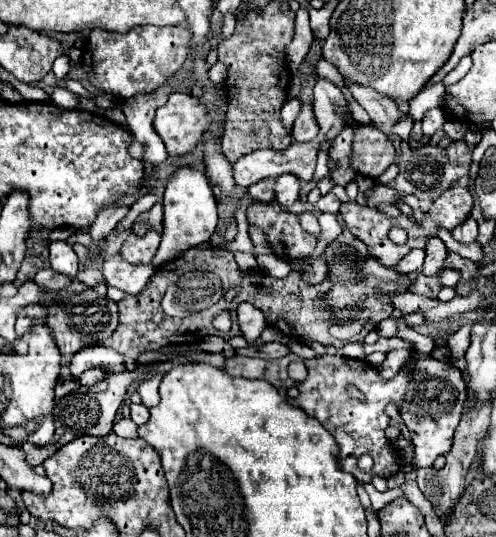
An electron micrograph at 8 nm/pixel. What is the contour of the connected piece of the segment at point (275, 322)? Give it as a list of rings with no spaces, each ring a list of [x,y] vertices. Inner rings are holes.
[[[337,214],[337,220],[343,226],[343,232],[325,250],[325,260],[329,264],[329,272],[327,272],[327,278],[317,286],[305,282],[301,272],[291,272],[287,278],[269,276],[263,270],[241,272],[235,260],[225,260],[225,258],[233,258],[233,254],[227,252],[223,256],[209,256],[207,248],[191,248],[173,262],[179,262],[179,274],[185,272],[185,270],[211,270],[211,272],[215,272],[223,280],[223,290],[225,292],[227,290],[237,292],[233,304],[235,302],[241,304],[243,300],[253,304],[255,308],[259,308],[265,314],[265,322],[269,326],[277,328],[279,332],[283,332],[285,336],[293,336],[293,338],[299,338],[299,340],[301,338],[311,338],[311,340],[317,340],[321,344],[333,344],[335,348],[341,348],[341,346],[345,346],[345,342],[333,338],[331,332],[329,332],[329,328],[333,324],[345,324],[349,320],[355,320],[363,310],[369,310],[371,316],[367,318],[363,330],[355,336],[355,340],[363,340],[369,330],[375,330],[381,320],[391,316],[389,312],[391,312],[393,306],[391,306],[391,302],[385,302],[381,306],[379,292],[381,294],[407,292],[409,286],[413,284],[413,278],[407,276],[407,274],[397,272],[395,268],[383,266],[377,258],[373,258],[369,254],[367,246],[361,240],[357,240],[345,228],[345,222],[341,220],[341,214]],[[181,262],[187,264],[185,270],[181,270]]]

